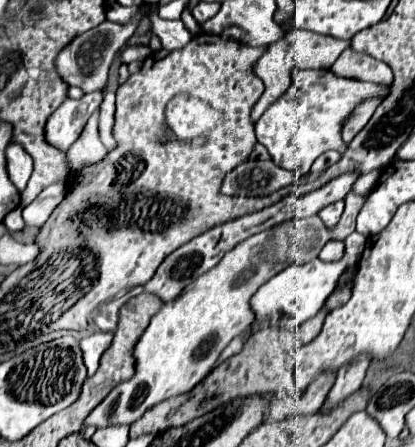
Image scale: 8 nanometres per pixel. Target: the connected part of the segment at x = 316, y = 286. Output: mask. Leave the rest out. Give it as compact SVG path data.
M312 259L304 265L290 265L284 271L280 271L278 275L274 275L270 281L266 281L266 285L262 285L258 289L258 293L254 293L252 297L252 307L256 313L256 321L262 321L264 317L280 311L288 317L300 317L300 322L312 319L322 303L330 297L330 293L336 289L340 275L344 273L344 263L324 263L320 259Z

